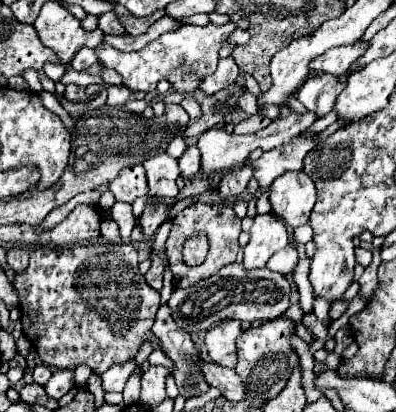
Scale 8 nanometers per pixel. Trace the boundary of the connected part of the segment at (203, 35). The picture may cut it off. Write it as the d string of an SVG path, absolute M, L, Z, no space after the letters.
M241 18L239 22L227 22L223 26L179 26L173 32L165 32L161 34L157 40L153 40L151 44L147 44L145 48L141 48L139 52L119 52L115 48L111 48L109 44L99 44L99 48L95 48L99 62L103 62L107 68L113 68L115 72L119 72L125 80L125 86L133 92L151 92L155 90L157 82L165 76L169 76L171 84L175 90L179 92L193 92L201 78L207 74L213 74L217 70L217 62L219 62L219 50L223 46L223 42L227 42L227 38L237 30L247 30L249 28L249 20Z

